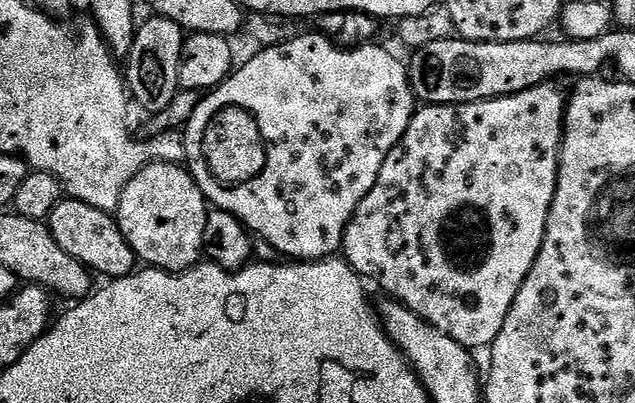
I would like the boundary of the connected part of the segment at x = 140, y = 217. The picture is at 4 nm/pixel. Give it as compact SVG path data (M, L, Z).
M171 162L145 165L126 185L114 218L141 264L179 273L201 262L210 204L191 170L179 162Z

